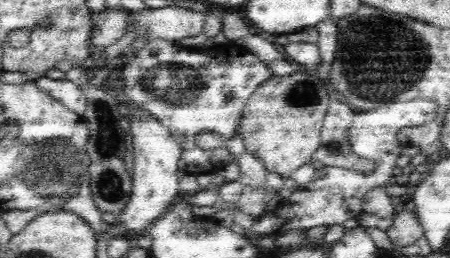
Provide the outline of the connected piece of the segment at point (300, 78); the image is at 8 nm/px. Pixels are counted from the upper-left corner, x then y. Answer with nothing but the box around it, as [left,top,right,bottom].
[240,69,333,178]

